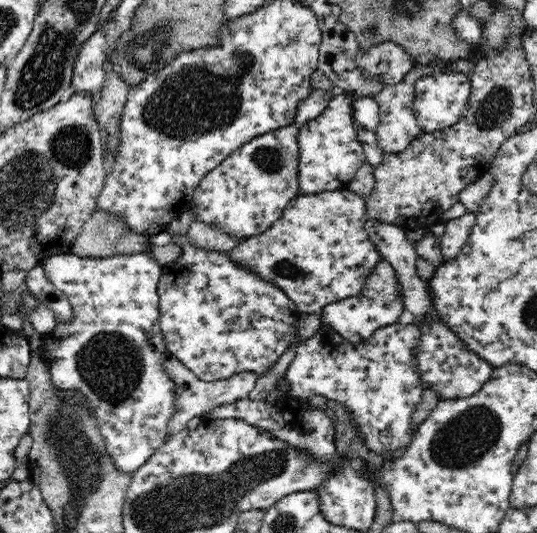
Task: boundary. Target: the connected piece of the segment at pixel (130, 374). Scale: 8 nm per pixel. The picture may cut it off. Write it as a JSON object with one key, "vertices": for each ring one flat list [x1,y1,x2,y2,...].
{"vertices":[[150,250,136,252,135,254,116,254,113,256,105,256,104,258,87,258,80,257,76,254,60,254,53,255,46,259,42,264,45,275,56,286,59,292,64,293,69,299,70,305,74,310,73,319,68,323,57,322,56,327,52,332,42,334,44,343,44,357,43,361,48,365,50,372,51,383,56,388,64,388,66,390,76,390,84,395,88,400,90,407,98,422,98,427,103,437,106,451,112,458,114,465,124,473,132,474,138,467,144,465,150,456,160,447,166,443,170,434,169,421,175,410,175,385,168,377,167,371,164,369,164,358,167,353,166,342,159,324,159,299,157,287,162,273,162,266,157,262,157,259,152,256]]}

